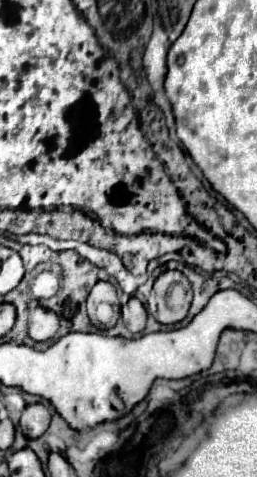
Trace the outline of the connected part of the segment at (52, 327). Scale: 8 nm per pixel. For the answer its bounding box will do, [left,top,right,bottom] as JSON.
[30,307,58,341]

